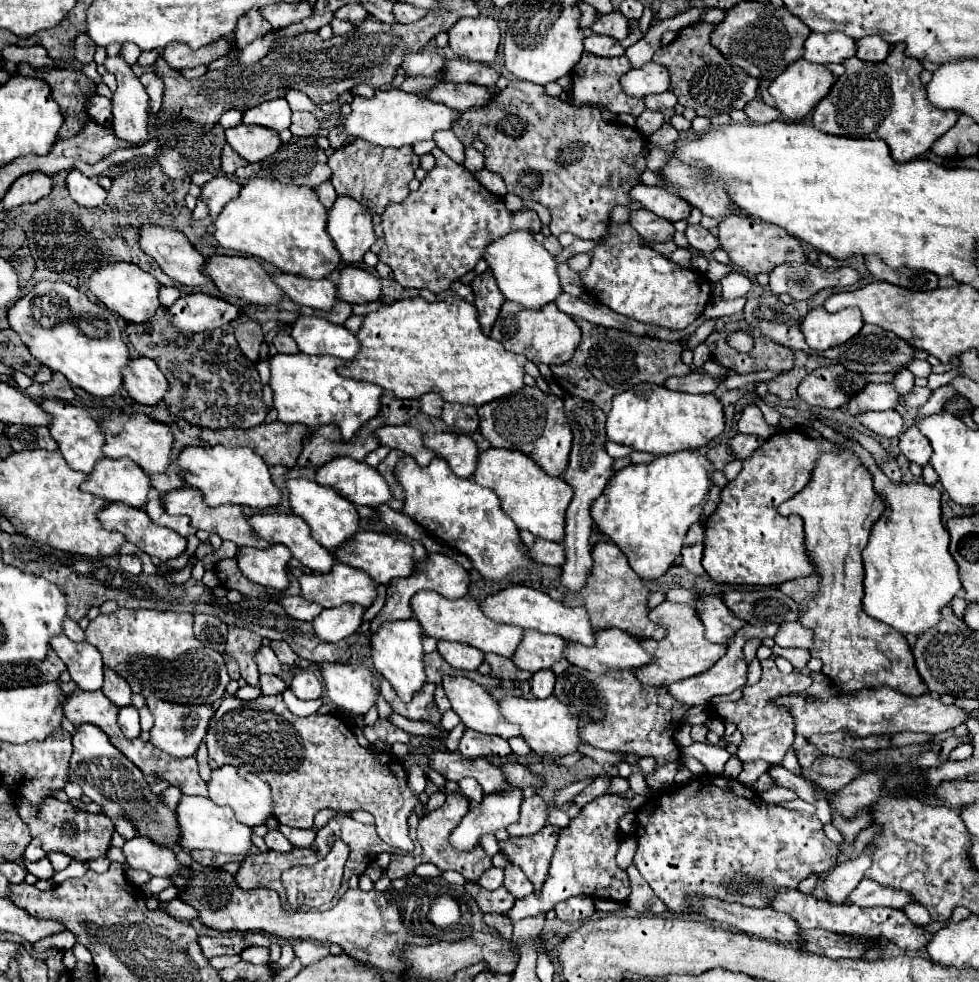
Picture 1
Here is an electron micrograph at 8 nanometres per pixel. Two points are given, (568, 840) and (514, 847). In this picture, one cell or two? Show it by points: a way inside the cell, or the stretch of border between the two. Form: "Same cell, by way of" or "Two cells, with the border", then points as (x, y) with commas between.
Two cells, with the border (534, 893), (541, 891), (542, 885), (547, 879), (553, 854), (557, 849), (560, 829)

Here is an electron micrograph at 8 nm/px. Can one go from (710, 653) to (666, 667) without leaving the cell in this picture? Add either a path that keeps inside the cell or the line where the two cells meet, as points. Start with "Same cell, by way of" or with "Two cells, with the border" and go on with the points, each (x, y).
Same cell, by way of (663, 662)

